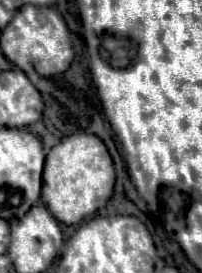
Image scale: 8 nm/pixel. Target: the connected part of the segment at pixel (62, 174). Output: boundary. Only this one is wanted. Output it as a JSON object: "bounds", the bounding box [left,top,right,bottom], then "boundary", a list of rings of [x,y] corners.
{"bounds":[40,133,116,225],"boundary":[[[88,133],[70,135],[64,137],[46,155],[40,201],[60,223],[74,225],[108,203],[114,189],[114,181],[116,181],[114,163],[106,145],[96,135]]]}

